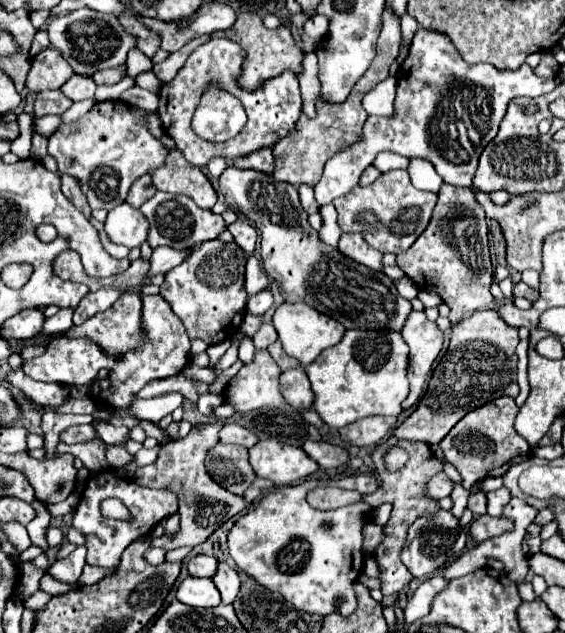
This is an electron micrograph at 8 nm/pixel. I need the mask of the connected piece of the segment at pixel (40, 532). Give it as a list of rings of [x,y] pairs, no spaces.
[[[35,499],[35,503],[33,503],[33,509],[37,511],[37,515],[35,515],[35,519],[27,525],[27,531],[29,531],[29,537],[31,537],[31,541],[33,541],[33,545],[37,545],[37,547],[41,547],[43,549],[43,553],[49,549],[49,543],[47,543],[47,529],[49,529],[49,521],[51,521],[51,513],[47,511],[47,505],[45,503],[41,503]]]

